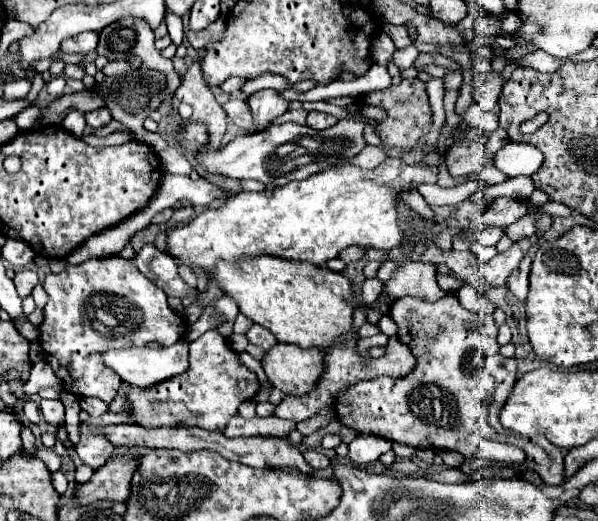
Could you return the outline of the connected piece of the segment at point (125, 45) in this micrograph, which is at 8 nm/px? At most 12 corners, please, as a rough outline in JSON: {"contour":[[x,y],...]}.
{"contour":[[119,19],[99,33],[97,55],[137,57],[165,73],[163,104],[181,83],[171,59],[155,49],[143,19]]}

